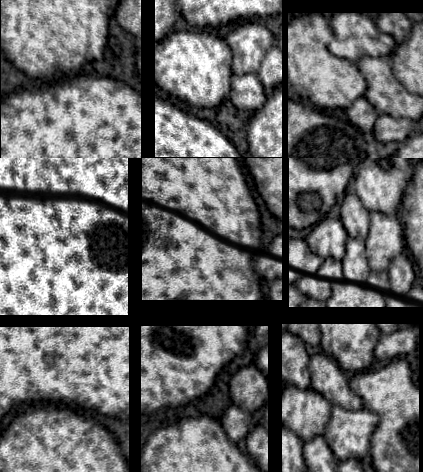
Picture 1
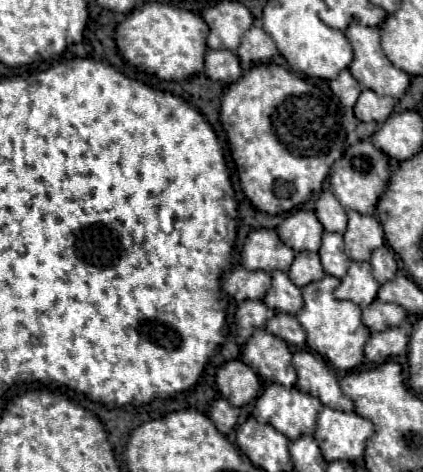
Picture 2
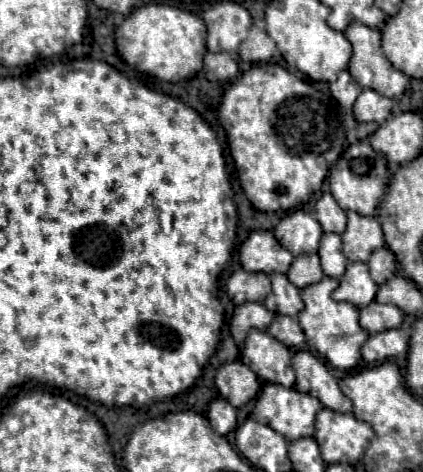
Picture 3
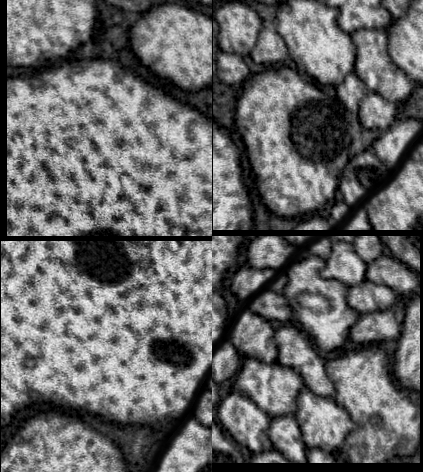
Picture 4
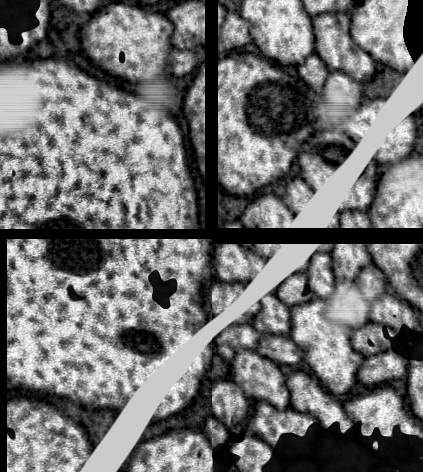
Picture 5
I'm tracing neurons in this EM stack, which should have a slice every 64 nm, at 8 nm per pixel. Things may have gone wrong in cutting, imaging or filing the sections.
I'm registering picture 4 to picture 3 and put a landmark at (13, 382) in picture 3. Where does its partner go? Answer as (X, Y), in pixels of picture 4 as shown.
(22, 400)

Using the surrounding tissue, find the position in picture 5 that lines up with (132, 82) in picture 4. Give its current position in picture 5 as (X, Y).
(85, 78)

